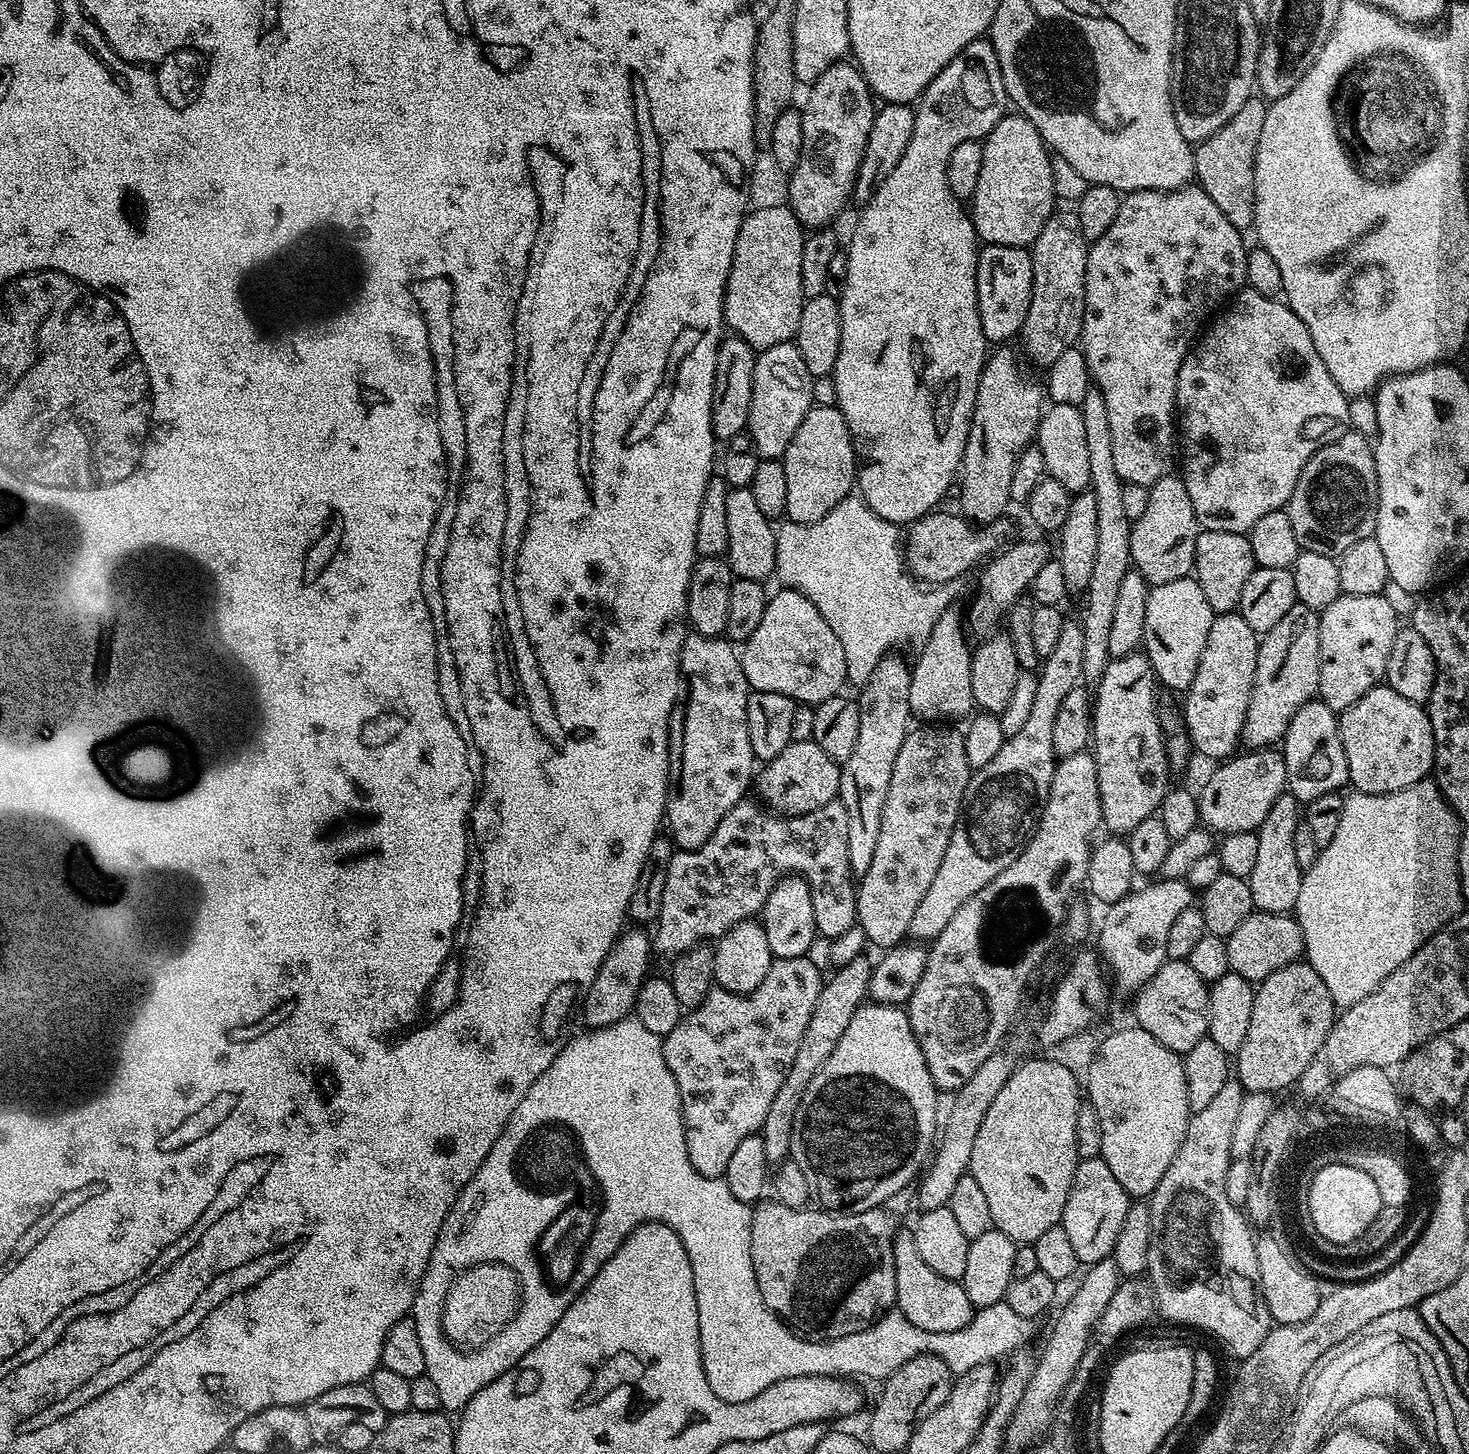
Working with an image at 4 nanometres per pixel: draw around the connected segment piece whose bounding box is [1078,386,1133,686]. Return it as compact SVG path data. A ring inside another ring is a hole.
M1089 388L1086 398L1078 406L1082 414L1082 426L1086 426L1086 455L1090 457L1090 490L1098 505L1098 551L1094 557L1094 570L1090 582L1082 593L1084 613L1078 616L1084 645L1082 646L1082 677L1089 685L1095 686L1102 678L1109 662L1110 629L1114 619L1115 599L1118 585L1130 570L1130 534L1132 520L1126 518L1122 503L1125 483L1118 470L1114 470L1114 442L1110 442L1110 417L1106 414L1106 398L1099 388Z

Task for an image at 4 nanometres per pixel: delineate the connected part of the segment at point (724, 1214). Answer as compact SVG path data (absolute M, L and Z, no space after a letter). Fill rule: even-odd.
M635 1018L619 1020L605 1028L594 1028L584 1030L581 1036L576 1036L567 1041L564 1049L554 1058L554 1062L550 1062L550 1066L542 1074L542 1078L538 1078L538 1082L534 1082L530 1086L530 1090L526 1090L526 1098L522 1098L522 1102L518 1102L518 1110L514 1110L514 1114L510 1114L510 1118L506 1122L506 1126L502 1130L502 1134L498 1134L498 1142L494 1142L494 1146L490 1150L490 1154L486 1154L486 1162L482 1162L482 1166L478 1166L478 1170L474 1174L474 1178L470 1178L470 1182L466 1182L466 1186L458 1194L458 1198L454 1202L454 1206L450 1206L450 1210L446 1214L446 1218L442 1222L442 1230L438 1230L438 1242L434 1242L434 1250L430 1254L430 1262L426 1266L426 1274L422 1274L422 1282L418 1286L418 1290L414 1294L414 1302L412 1303L412 1311L410 1319L414 1322L414 1327L418 1329L418 1339L422 1345L422 1355L426 1361L426 1370L424 1375L430 1378L430 1382L434 1382L434 1386L438 1390L438 1398L442 1402L442 1409L445 1413L459 1413L470 1402L470 1398L474 1398L474 1394L478 1394L478 1390L482 1390L482 1386L490 1386L490 1382L494 1382L494 1378L498 1378L502 1374L506 1374L506 1370L510 1370L518 1362L522 1362L522 1358L526 1358L526 1354L530 1354L530 1350L534 1350L534 1346L538 1346L538 1342L542 1342L542 1338L546 1338L546 1334L550 1334L550 1330L554 1330L554 1326L558 1326L558 1318L562 1318L562 1314L566 1314L566 1310L572 1305L572 1300L567 1293L560 1296L551 1296L548 1287L541 1283L540 1275L542 1270L538 1266L538 1262L534 1262L534 1254L536 1253L536 1245L540 1243L542 1234L550 1226L550 1222L554 1222L554 1218L558 1209L563 1206L563 1202L557 1196L541 1197L539 1194L531 1193L528 1187L518 1188L516 1180L512 1178L512 1156L517 1148L517 1143L522 1138L526 1138L531 1131L537 1130L542 1122L549 1120L567 1121L575 1125L579 1137L584 1137L584 1144L587 1149L588 1160L591 1161L591 1169L600 1180L603 1181L605 1192L607 1192L607 1205L604 1208L604 1214L601 1216L600 1228L597 1228L596 1235L593 1236L591 1248L588 1248L588 1256L585 1256L586 1265L582 1266L582 1274L580 1275L581 1283L588 1284L594 1278L594 1274L598 1274L598 1270L602 1270L602 1266L610 1257L618 1250L618 1246L622 1246L622 1242L626 1237L635 1230L640 1224L647 1224L650 1220L658 1220L661 1224L670 1226L670 1230L674 1230L678 1234L678 1238L682 1238L682 1246L686 1246L686 1254L690 1258L690 1266L694 1274L694 1290L696 1291L696 1301L698 1302L698 1330L700 1331L700 1353L702 1354L702 1362L706 1370L706 1382L710 1382L710 1390L714 1390L714 1394L718 1398L722 1398L725 1404L737 1404L738 1402L746 1402L750 1398L754 1398L758 1394L762 1394L762 1390L766 1390L766 1386L782 1382L786 1378L802 1378L803 1376L842 1376L845 1378L860 1378L856 1376L869 1376L872 1380L883 1382L887 1380L890 1374L894 1374L894 1370L898 1370L898 1366L902 1366L906 1362L910 1362L910 1358L919 1356L922 1352L930 1352L943 1358L948 1367L948 1371L953 1374L959 1374L966 1370L974 1370L974 1366L979 1364L992 1364L996 1362L999 1356L1007 1357L1009 1354L1023 1349L1024 1344L1036 1332L1038 1327L1037 1321L1030 1318L1021 1318L1016 1311L1010 1310L1010 1306L1006 1306L1003 1302L994 1306L986 1306L985 1308L975 1309L971 1322L962 1330L950 1330L949 1332L927 1332L926 1330L918 1330L909 1320L906 1319L899 1310L889 1310L876 1321L872 1327L866 1330L858 1330L858 1334L846 1334L846 1338L834 1338L833 1340L805 1340L803 1336L792 1331L779 1316L775 1316L766 1306L766 1302L762 1298L762 1294L758 1290L758 1278L754 1278L754 1258L750 1258L750 1226L752 1225L752 1208L746 1202L738 1202L734 1198L734 1194L730 1194L730 1186L726 1186L726 1182L719 1176L703 1176L698 1174L698 1170L694 1170L694 1166L690 1162L690 1154L686 1150L686 1134L684 1133L684 1111L682 1110L682 1098L678 1090L678 1082L674 1082L674 1074L670 1074L670 1066L666 1066L666 1058L664 1057L664 1041L659 1036L650 1034L650 1030L646 1030L646 1026L642 1026L642 1022ZM497 1259L516 1265L519 1269L517 1278L521 1280L521 1309L519 1311L519 1319L515 1320L511 1328L503 1332L499 1339L494 1340L488 1346L487 1351L482 1351L476 1356L460 1356L460 1352L455 1349L446 1338L443 1330L443 1323L440 1317L441 1300L444 1298L445 1288L451 1279L451 1272L456 1269L464 1268L465 1264L472 1264L472 1261Z

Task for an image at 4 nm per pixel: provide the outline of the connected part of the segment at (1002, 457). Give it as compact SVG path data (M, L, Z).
M1008 346L997 347L985 359L978 382L958 473L959 511L976 524L989 524L1001 519L1007 513L1004 511L1013 503L1010 482L1016 459L1035 441L1036 427L1040 424L1042 409L1046 404L1045 389L1032 381L1031 374L1020 365L1021 357L1017 356Z

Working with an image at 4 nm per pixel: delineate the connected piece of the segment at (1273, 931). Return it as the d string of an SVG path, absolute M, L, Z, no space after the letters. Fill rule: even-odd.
M1254 910L1248 915L1246 922L1242 922L1238 930L1234 930L1234 934L1227 936L1226 954L1231 971L1237 972L1247 980L1259 982L1274 974L1274 970L1282 970L1282 966L1297 963L1304 956L1304 939L1295 915L1284 915L1283 911Z

